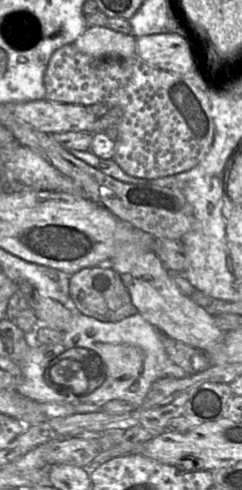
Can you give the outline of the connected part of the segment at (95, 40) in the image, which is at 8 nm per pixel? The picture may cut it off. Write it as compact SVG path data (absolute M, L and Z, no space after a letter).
M87 27L74 45L81 53L95 58L137 56L136 38L108 27Z

